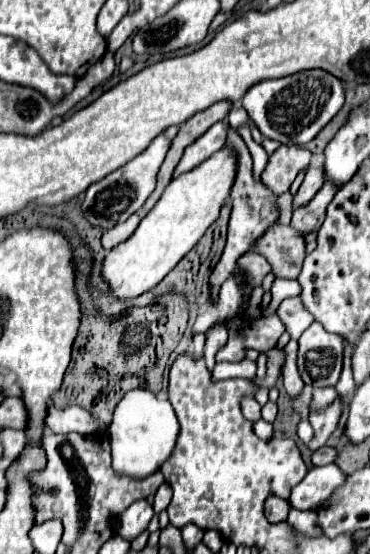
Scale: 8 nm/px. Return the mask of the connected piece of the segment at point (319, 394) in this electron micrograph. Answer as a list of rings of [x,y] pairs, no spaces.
[[[325,386],[325,388],[313,390],[313,404],[311,404],[311,410],[321,410],[321,408],[325,408],[327,404],[331,404],[335,398],[337,398],[335,386]]]

